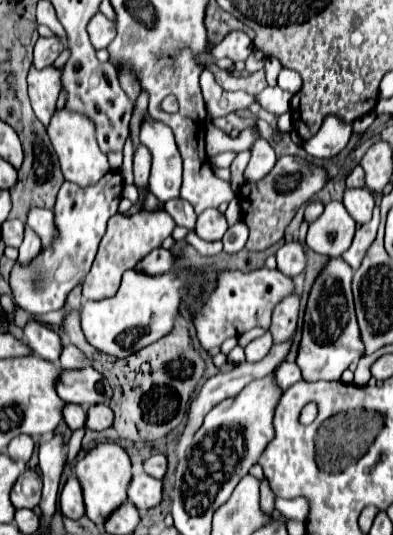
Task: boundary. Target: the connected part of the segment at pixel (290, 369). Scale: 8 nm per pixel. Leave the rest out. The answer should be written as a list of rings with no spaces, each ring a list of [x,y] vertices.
[[[282,361],[282,363],[276,367],[276,383],[278,383],[282,389],[292,387],[292,385],[298,383],[300,379],[302,379],[302,375],[300,375],[300,367],[296,367],[296,363]]]

